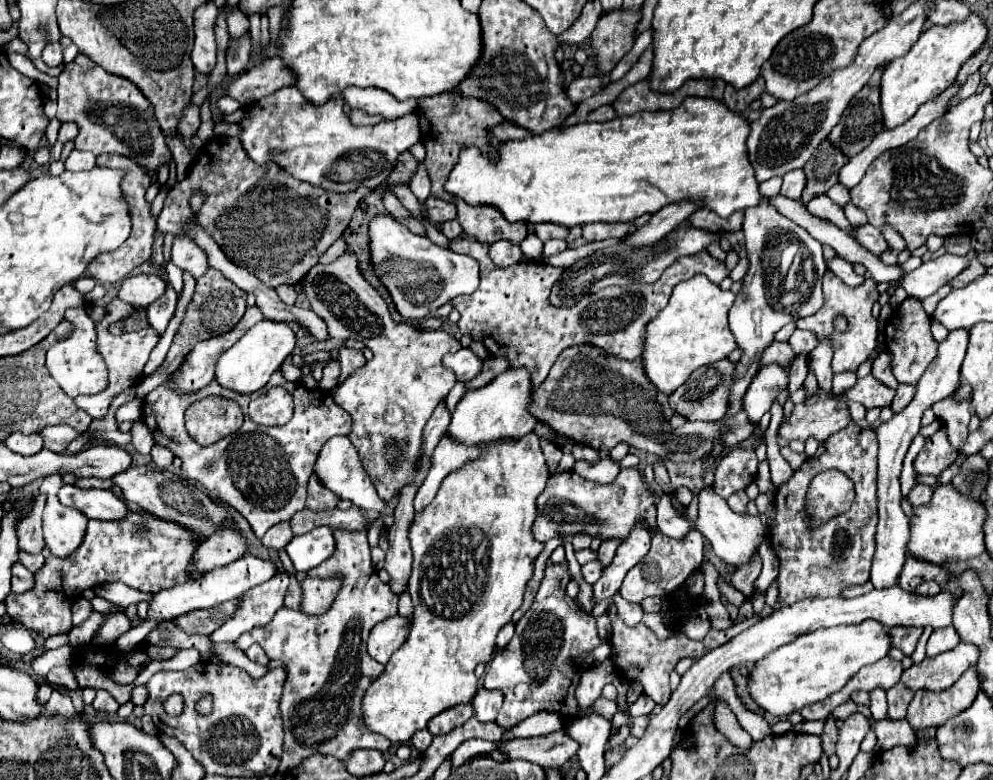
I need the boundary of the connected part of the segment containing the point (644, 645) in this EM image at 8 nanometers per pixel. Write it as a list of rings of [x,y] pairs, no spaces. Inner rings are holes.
[[[615,594],[615,606],[617,606],[617,612],[615,616],[611,614],[611,620],[613,620],[613,634],[609,636],[609,644],[611,644],[611,658],[619,670],[619,674],[629,680],[629,678],[637,678],[641,680],[643,688],[645,688],[645,694],[655,700],[655,704],[659,706],[665,706],[665,702],[669,700],[669,694],[671,694],[671,688],[669,688],[669,674],[673,672],[673,668],[677,666],[677,662],[685,656],[691,656],[691,658],[699,658],[703,656],[707,650],[713,650],[717,646],[723,646],[725,642],[729,642],[731,638],[735,638],[739,632],[743,632],[745,628],[753,626],[757,620],[769,616],[773,612],[773,606],[767,606],[763,608],[761,616],[759,614],[753,614],[749,620],[741,622],[741,624],[735,624],[727,630],[709,630],[707,636],[703,640],[697,640],[697,642],[691,642],[679,628],[673,630],[673,636],[667,638],[667,640],[659,640],[651,628],[647,628],[645,624],[639,624],[641,618],[643,618],[643,610],[639,604],[631,604],[627,600],[621,598],[621,594]],[[621,614],[621,618],[617,616]],[[629,626],[635,626],[635,628],[629,628]]]

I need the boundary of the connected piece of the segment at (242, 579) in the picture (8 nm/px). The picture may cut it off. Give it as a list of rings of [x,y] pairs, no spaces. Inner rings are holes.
[[[245,552],[245,556],[239,558],[237,562],[231,562],[231,564],[221,566],[221,568],[213,568],[211,572],[205,572],[201,578],[193,578],[193,580],[181,584],[181,586],[161,590],[149,600],[149,610],[147,610],[145,622],[137,628],[131,628],[117,640],[113,655],[119,660],[125,660],[125,654],[132,652],[134,648],[136,649],[143,642],[143,638],[153,628],[157,628],[161,622],[169,622],[169,620],[179,618],[181,614],[187,614],[187,612],[193,612],[193,610],[213,608],[221,602],[241,598],[249,588],[259,586],[259,584],[267,582],[273,576],[275,576],[275,566],[269,560],[261,560],[261,558],[255,558],[249,552]],[[119,646],[123,646],[123,648],[119,648]]]

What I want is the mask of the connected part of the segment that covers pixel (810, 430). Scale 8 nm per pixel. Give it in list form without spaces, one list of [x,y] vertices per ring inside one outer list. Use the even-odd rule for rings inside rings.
[[[835,398],[817,400],[817,404],[795,404],[789,418],[779,426],[785,440],[807,440],[809,436],[825,442],[831,434],[847,426],[847,406]]]

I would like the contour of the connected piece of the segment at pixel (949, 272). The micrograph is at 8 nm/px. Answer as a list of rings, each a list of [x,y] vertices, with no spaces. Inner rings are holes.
[[[941,256],[937,260],[921,264],[917,270],[909,272],[905,278],[901,278],[901,286],[905,292],[917,300],[923,300],[931,294],[935,294],[943,284],[953,280],[961,270],[969,266],[965,256]]]

